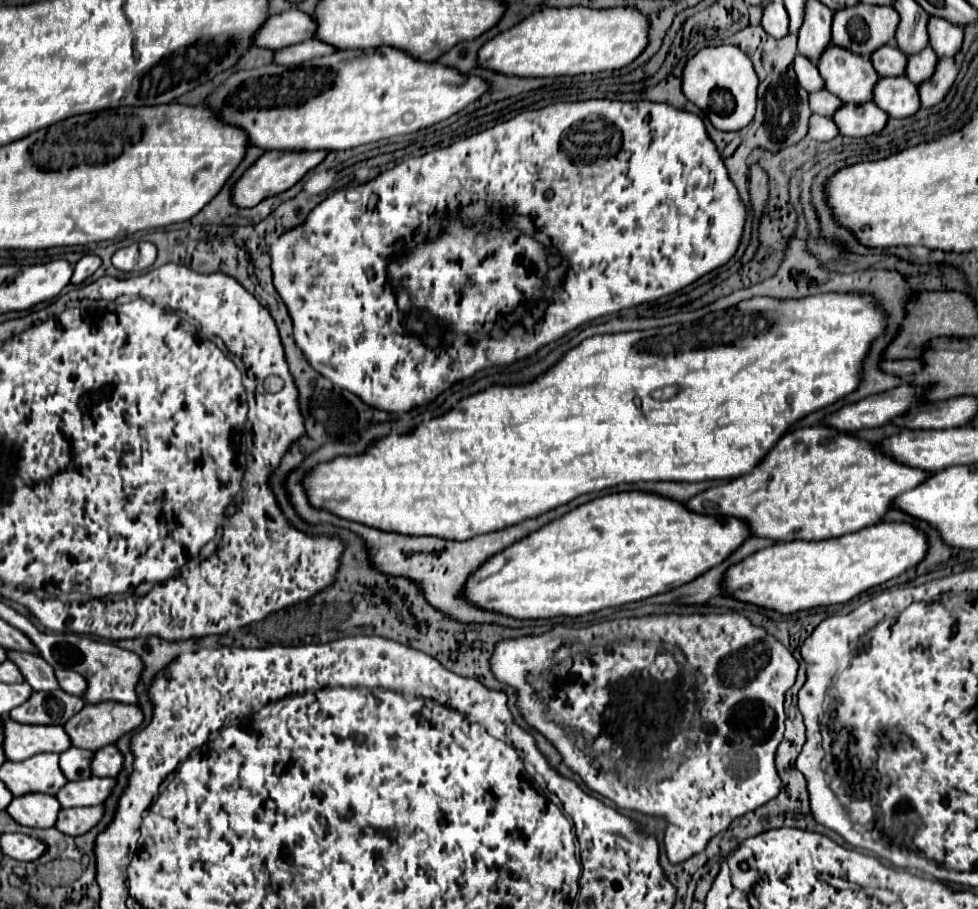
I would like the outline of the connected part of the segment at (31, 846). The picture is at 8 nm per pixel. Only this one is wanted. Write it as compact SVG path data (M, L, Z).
M23 833L1 835L1 851L17 861L33 861L45 853L45 843Z

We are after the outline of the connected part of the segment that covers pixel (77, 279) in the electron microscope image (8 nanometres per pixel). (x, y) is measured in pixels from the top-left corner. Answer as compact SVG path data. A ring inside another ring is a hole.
M85 255L81 257L77 263L75 263L75 271L73 271L73 277L71 277L71 283L81 283L85 281L87 277L91 277L97 267L101 265L101 259L97 255Z

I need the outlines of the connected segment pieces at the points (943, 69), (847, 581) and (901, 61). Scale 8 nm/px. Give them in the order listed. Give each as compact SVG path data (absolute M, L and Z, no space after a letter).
M941 57L935 75L919 85L919 95L921 95L921 105L923 107L933 107L941 103L947 93L951 91L955 79L957 79L957 67L951 57Z
M905 521L877 523L857 533L823 541L785 541L753 553L725 575L725 593L759 607L781 613L819 605L845 603L851 597L881 585L919 565L929 551L929 537Z
M893 43L877 49L877 51L871 55L873 67L877 69L877 73L879 73L881 77L905 75L905 59L907 59L907 55L903 55L903 51L899 51L899 47L893 45Z

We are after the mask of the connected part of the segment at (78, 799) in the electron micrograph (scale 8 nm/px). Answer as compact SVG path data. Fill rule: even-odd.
M89 777L81 781L71 781L57 793L61 807L85 807L101 805L115 789L115 779L111 777Z

